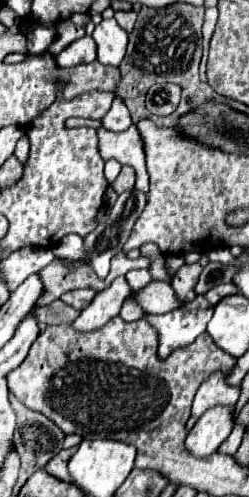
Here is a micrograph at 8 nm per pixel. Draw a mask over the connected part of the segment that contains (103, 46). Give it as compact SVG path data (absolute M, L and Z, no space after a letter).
M104 19L100 25L96 25L92 37L98 45L98 61L102 65L118 67L126 53L128 33L116 23L116 19Z

